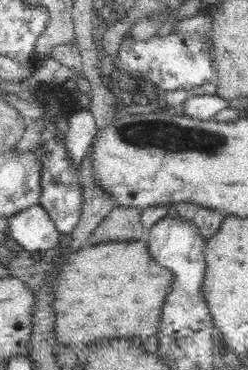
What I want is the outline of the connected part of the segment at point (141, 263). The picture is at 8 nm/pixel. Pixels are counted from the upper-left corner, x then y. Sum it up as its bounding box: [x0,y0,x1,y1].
[51,238,174,343]

